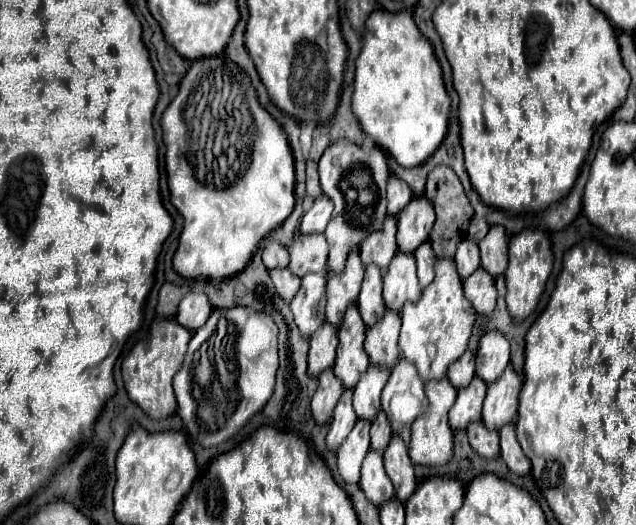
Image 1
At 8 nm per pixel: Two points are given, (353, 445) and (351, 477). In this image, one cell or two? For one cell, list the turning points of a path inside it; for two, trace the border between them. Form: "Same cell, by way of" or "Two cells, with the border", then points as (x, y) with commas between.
Same cell, by way of (347, 455)

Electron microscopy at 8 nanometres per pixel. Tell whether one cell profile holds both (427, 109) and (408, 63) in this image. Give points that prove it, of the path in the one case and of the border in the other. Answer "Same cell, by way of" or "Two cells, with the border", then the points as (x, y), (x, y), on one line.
Same cell, by way of (425, 109)

